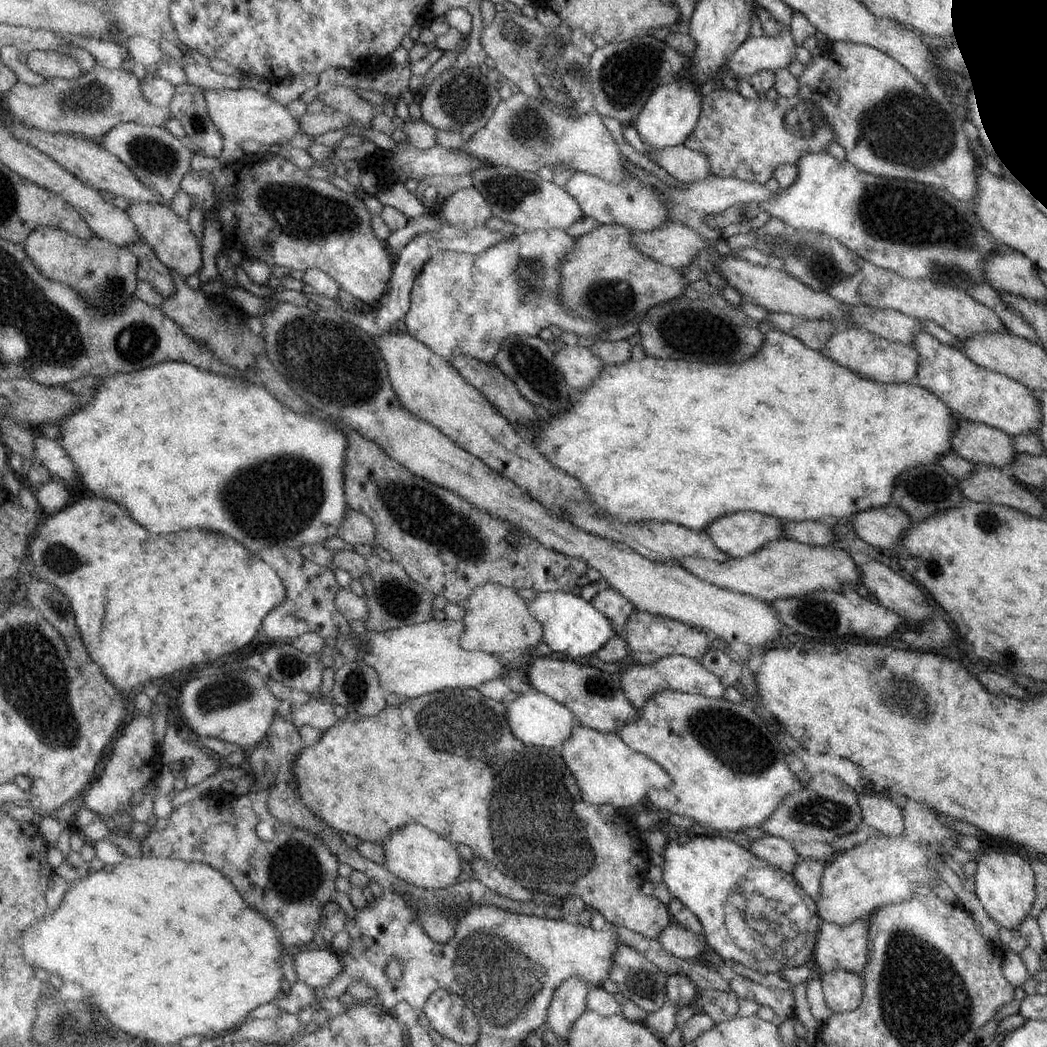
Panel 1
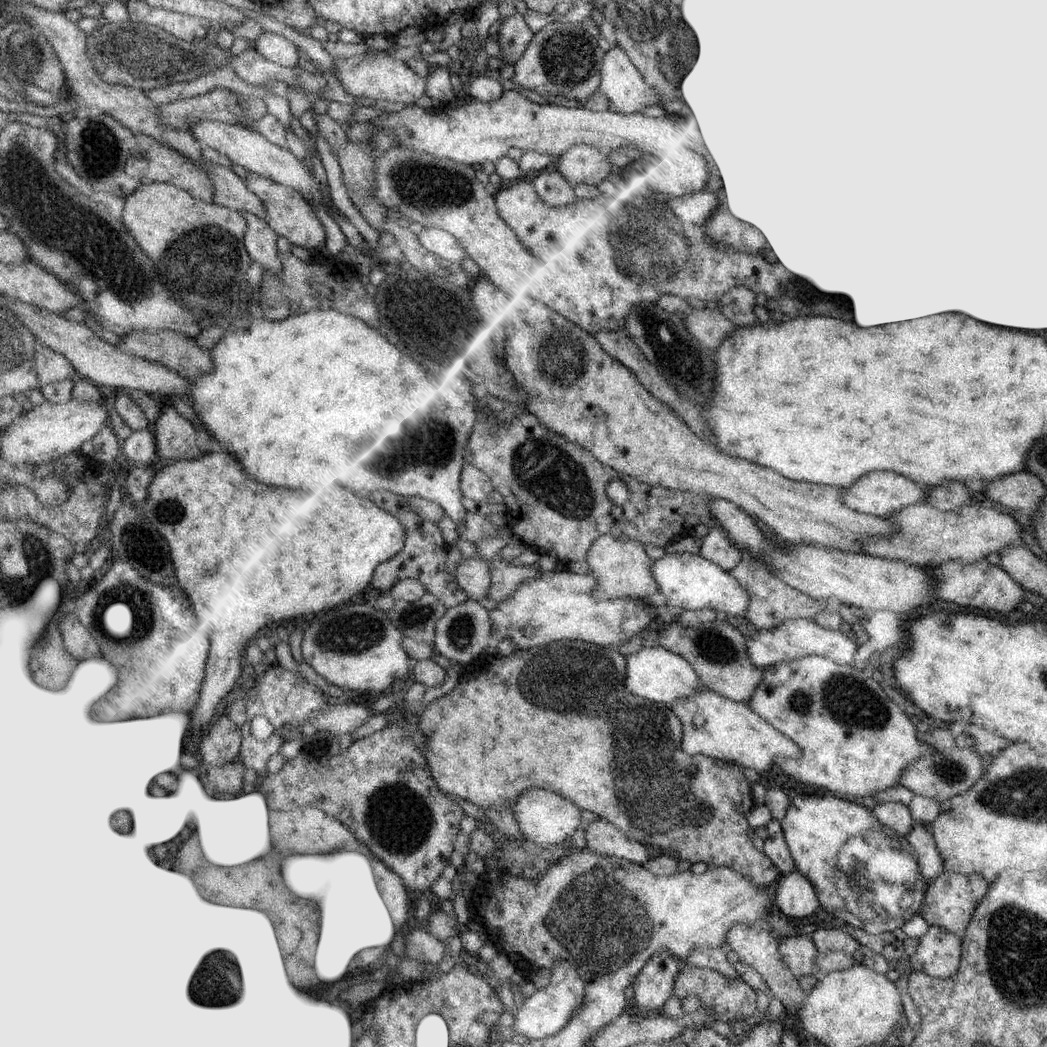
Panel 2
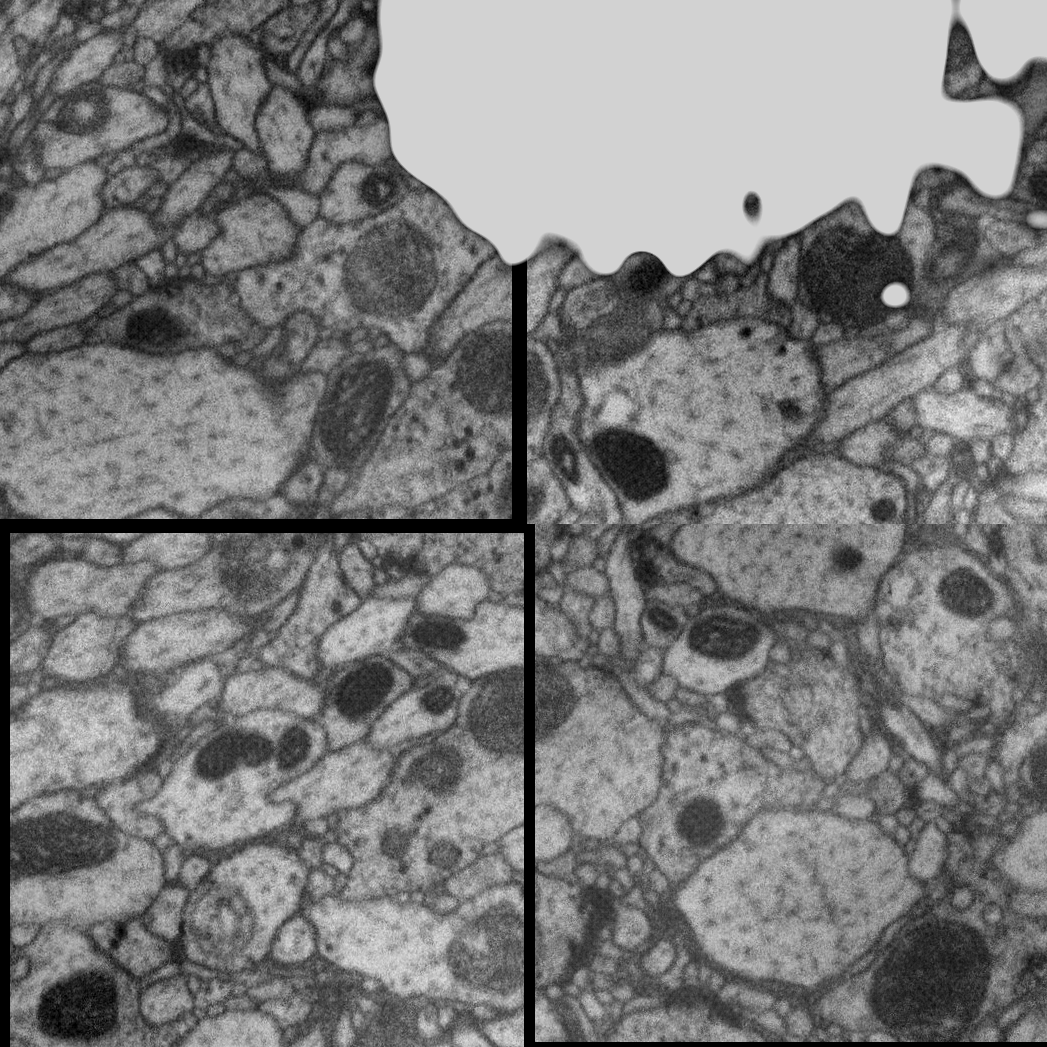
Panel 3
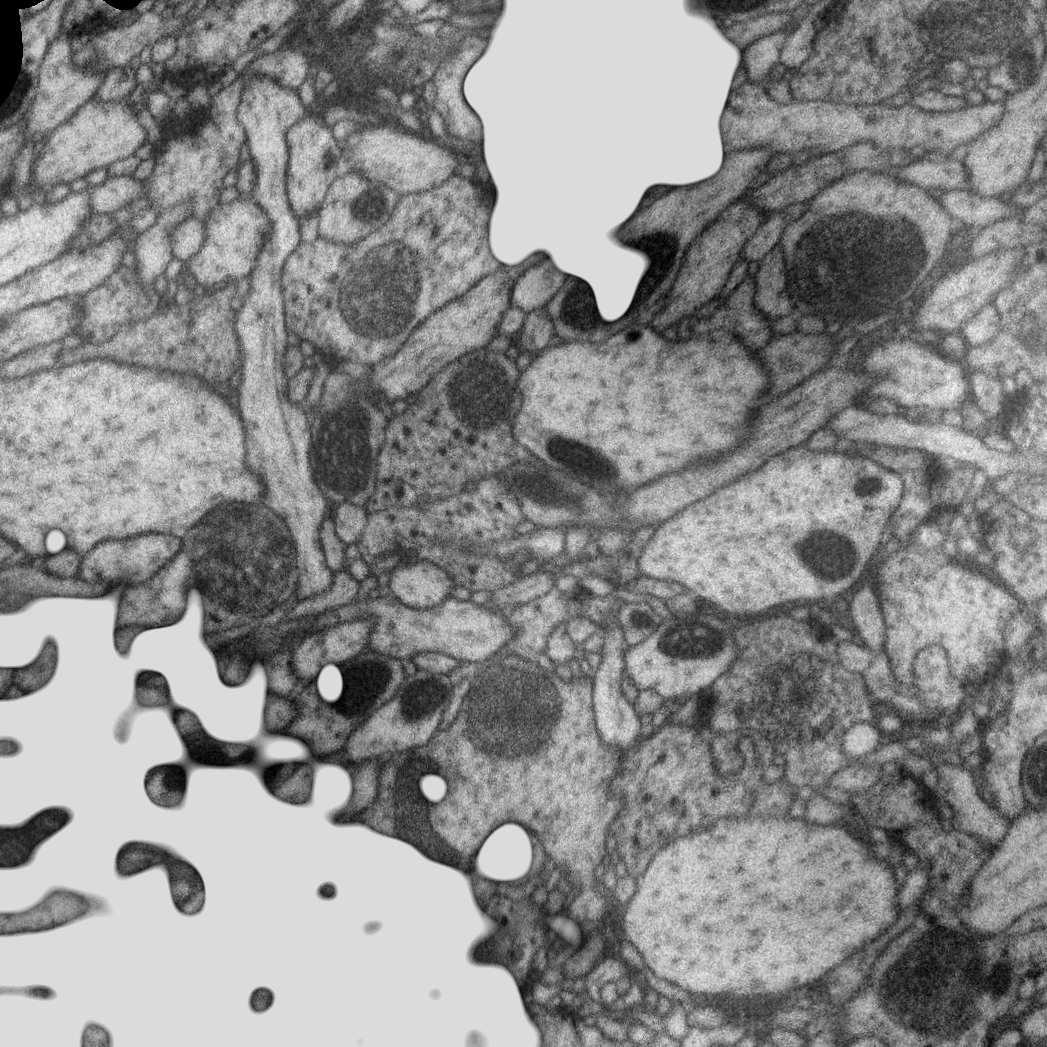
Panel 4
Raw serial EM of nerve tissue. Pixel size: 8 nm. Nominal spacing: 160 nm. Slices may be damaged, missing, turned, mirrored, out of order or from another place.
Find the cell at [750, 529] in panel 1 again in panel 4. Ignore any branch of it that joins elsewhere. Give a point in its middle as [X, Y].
[131, 562]

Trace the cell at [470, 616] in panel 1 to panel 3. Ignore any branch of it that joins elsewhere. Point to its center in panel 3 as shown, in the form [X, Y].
[452, 593]

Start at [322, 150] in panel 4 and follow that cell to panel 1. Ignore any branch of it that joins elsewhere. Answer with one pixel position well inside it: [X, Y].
[669, 117]

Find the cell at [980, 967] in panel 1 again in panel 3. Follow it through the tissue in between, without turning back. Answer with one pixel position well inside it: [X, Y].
[75, 1026]

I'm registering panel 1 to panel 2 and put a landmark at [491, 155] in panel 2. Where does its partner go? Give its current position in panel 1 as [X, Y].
[389, 198]

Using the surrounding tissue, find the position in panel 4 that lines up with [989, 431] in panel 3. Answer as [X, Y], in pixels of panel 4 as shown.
[989, 403]

